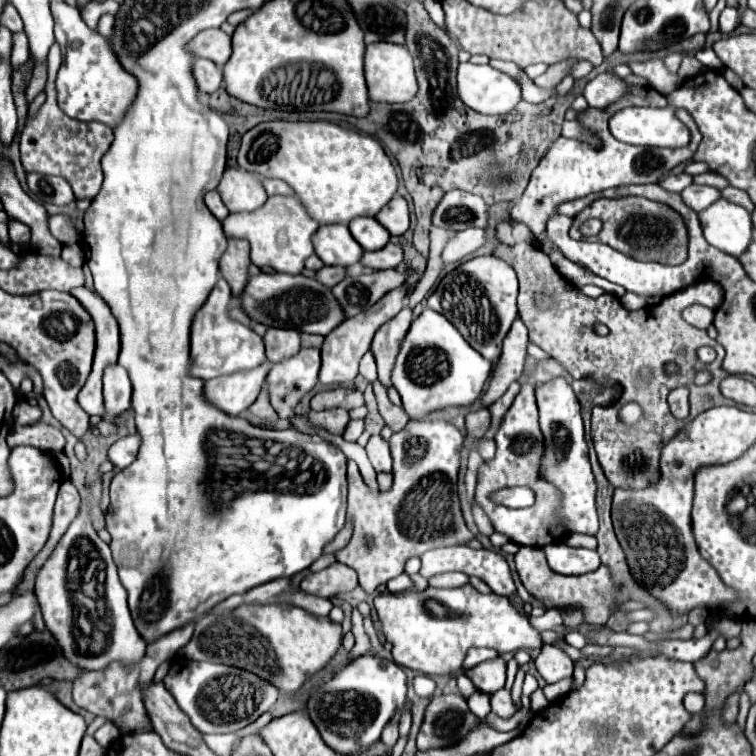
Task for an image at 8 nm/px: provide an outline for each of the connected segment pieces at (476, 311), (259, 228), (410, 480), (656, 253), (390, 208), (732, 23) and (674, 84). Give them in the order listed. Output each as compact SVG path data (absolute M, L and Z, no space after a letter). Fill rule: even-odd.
M486 255L474 257L448 273L440 281L440 287L436 287L436 291L428 297L428 307L442 313L454 327L458 327L470 347L492 363L500 357L502 339L506 337L512 321L518 317L516 297L518 279L514 269L506 261Z
M274 195L268 201L250 213L230 213L224 221L224 235L230 239L246 239L252 247L252 263L258 267L272 267L282 273L298 275L304 269L306 257L314 253L312 235L318 229L318 223L302 209L302 203L294 197Z
M440 419L408 421L408 425L390 439L394 483L386 493L376 491L368 495L358 465L348 461L346 519L352 519L354 531L348 545L334 555L336 561L358 573L360 587L366 593L374 593L380 583L398 577L408 557L420 557L430 549L464 545L474 539L474 533L464 523L456 489L462 443L464 437L452 423Z
M624 197L624 199L596 199L594 203L590 203L588 207L584 207L576 217L574 223L570 227L570 237L572 239L580 239L580 231L578 227L590 219L596 217L602 221L602 231L592 237L592 241L600 241L610 245L612 249L624 253L624 255L634 255L636 259L642 261L660 261L666 265L678 265L686 259L686 247L688 247L688 233L686 227L680 219L680 215L676 215L668 205L650 201L650 199L642 199L642 197ZM634 237L634 245L630 243L630 239ZM670 241L670 245L666 245ZM666 245L666 249L664 249Z
M394 195L392 201L376 215L376 221L382 223L390 235L402 235L410 227L410 211L404 197Z
M724 7L720 13L720 19L718 19L720 33L724 33L724 35L732 33L736 27L736 21L738 21L738 11L734 7Z
M652 59L646 63L630 63L630 69L634 71L634 75L648 79L650 85L662 95L672 93L681 84L678 75L670 73L660 59Z

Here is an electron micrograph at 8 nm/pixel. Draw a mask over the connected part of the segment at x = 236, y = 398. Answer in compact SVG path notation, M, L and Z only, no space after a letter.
M266 361L264 365L258 365L254 369L210 379L206 381L204 395L224 413L242 415L242 411L246 411L256 401L270 367L272 365Z

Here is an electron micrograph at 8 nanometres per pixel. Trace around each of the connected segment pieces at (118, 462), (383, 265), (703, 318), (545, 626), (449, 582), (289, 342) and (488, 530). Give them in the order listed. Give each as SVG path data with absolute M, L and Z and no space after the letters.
M134 433L134 435L120 437L120 439L108 449L108 459L112 461L114 467L124 469L124 467L128 467L128 465L134 461L138 447L140 447L140 437L138 437L136 433Z
M388 243L378 251L364 251L360 263L372 269L394 269L402 261L402 247L398 243Z
M690 305L682 311L682 317L686 323L694 325L694 327L710 327L712 325L712 319L714 319L714 311L708 309L708 307L702 307L702 305Z
M556 608L548 609L540 617L530 616L530 624L538 631L554 630L557 626L563 624L560 611Z
M442 573L438 577L432 577L428 581L430 587L440 587L440 589L452 589L452 587L462 587L468 583L468 575L462 573Z
M268 327L264 335L264 345L266 345L266 359L278 363L284 361L286 357L292 357L292 353L298 353L300 333L294 329Z
M476 501L472 503L472 513L474 513L474 519L476 519L476 525L478 525L480 533L484 533L484 535L492 535L492 533L494 533L494 527L492 527L488 515L482 511L482 507L480 507Z

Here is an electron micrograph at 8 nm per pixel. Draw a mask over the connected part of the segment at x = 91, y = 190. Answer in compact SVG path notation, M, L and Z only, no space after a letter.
M54 43L48 53L48 78L46 82L46 103L40 107L38 115L26 123L20 135L20 155L22 165L26 171L46 173L46 175L60 175L64 177L76 195L76 199L94 199L102 187L102 169L100 159L108 151L112 143L112 129L94 121L82 123L70 119L58 107L55 89L57 72L62 64L62 52L58 43Z

